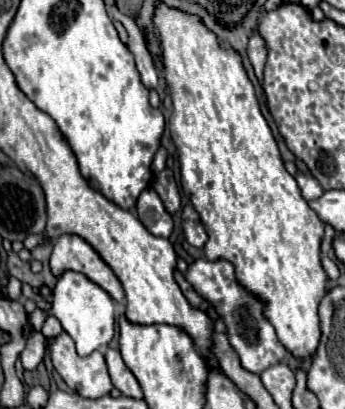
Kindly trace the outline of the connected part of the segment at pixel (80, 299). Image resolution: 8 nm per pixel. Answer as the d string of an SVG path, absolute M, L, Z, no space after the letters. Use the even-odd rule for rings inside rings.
M64 271L56 279L54 295L52 295L52 309L42 311L36 308L28 317L30 324L36 331L41 331L48 315L56 315L62 323L62 329L74 339L78 355L86 357L92 351L104 347L114 337L114 299L94 281L78 271Z

